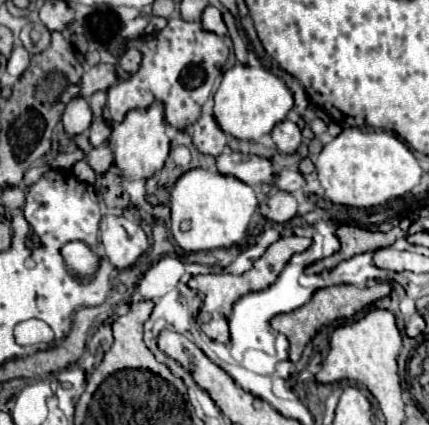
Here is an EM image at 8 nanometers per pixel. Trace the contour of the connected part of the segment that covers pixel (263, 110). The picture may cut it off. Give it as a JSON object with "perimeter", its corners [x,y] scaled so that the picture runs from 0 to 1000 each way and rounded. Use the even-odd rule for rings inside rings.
{"perimeter":[[[550,148],[517,176],[513,205],[499,224],[499,275],[517,308],[541,322],[601,332],[611,318],[625,318],[643,289],[657,289],[671,261],[685,252],[685,224],[667,195],[615,158],[583,158]]]}

